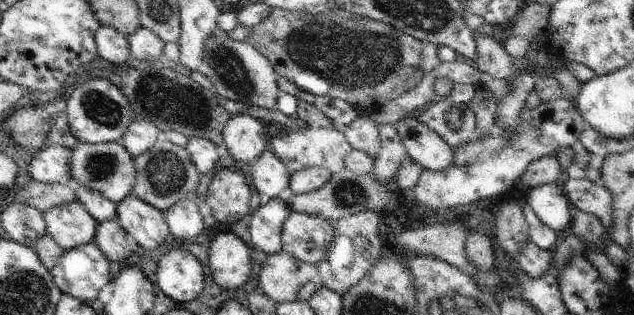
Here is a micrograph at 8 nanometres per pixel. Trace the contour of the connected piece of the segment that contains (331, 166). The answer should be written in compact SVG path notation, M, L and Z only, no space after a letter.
M307 126L304 130L283 133L269 140L268 147L273 151L273 155L285 164L291 176L297 171L301 171L301 169L322 165L332 173L341 171L345 167L345 157L354 149L347 141L342 130L310 126Z

